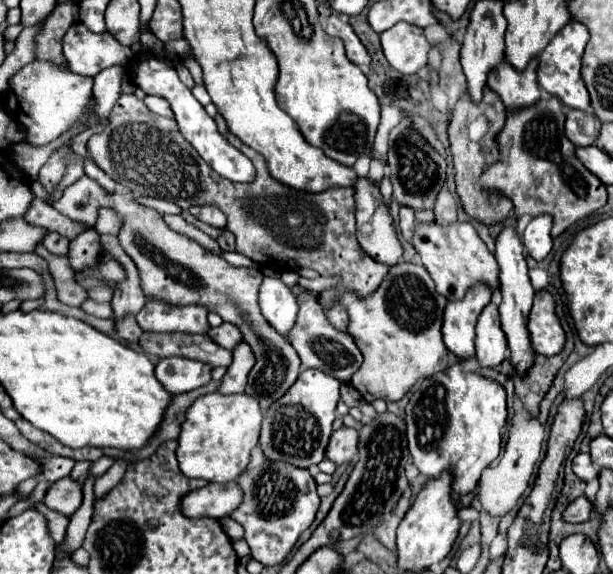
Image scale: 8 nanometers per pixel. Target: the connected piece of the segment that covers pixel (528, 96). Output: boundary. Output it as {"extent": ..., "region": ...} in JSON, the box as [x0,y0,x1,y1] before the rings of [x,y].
{"extent":[487,60,541,112],"region":[[[531,60],[525,72],[517,72],[503,62],[495,68],[495,72],[489,74],[487,86],[495,90],[507,112],[537,104],[541,98],[541,90],[537,86],[537,60]]]}

